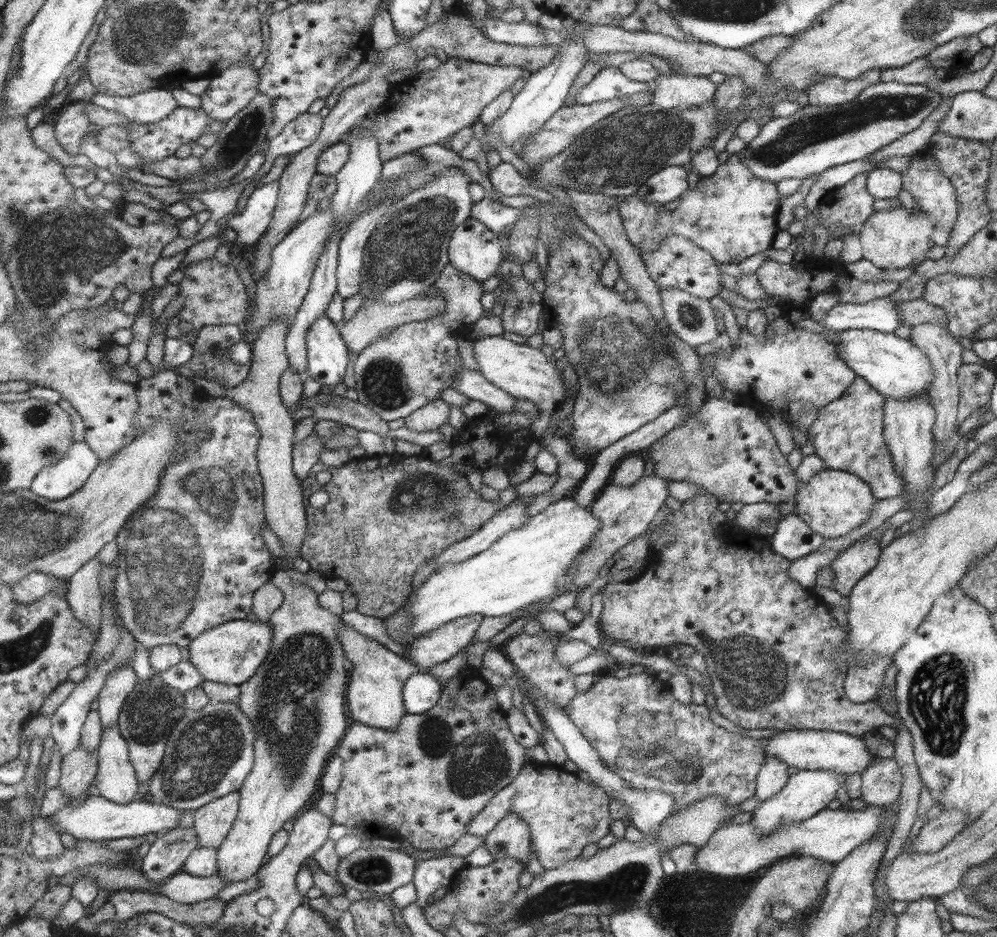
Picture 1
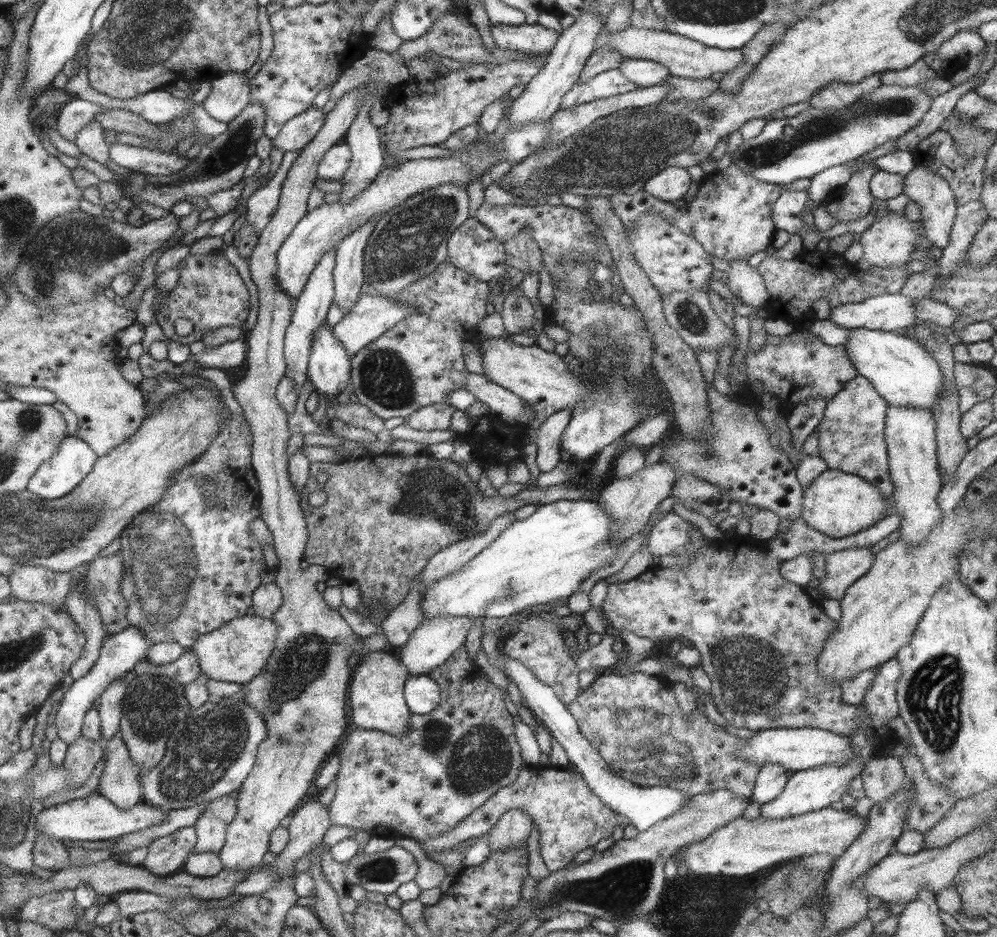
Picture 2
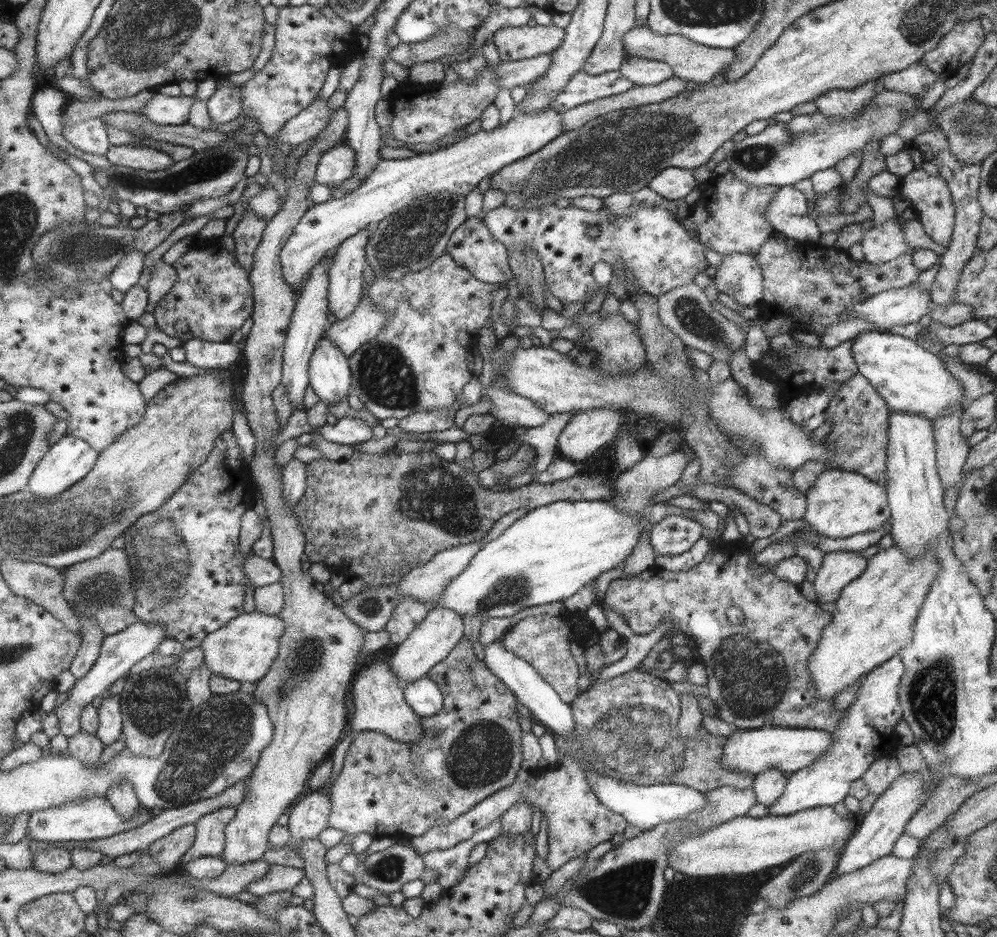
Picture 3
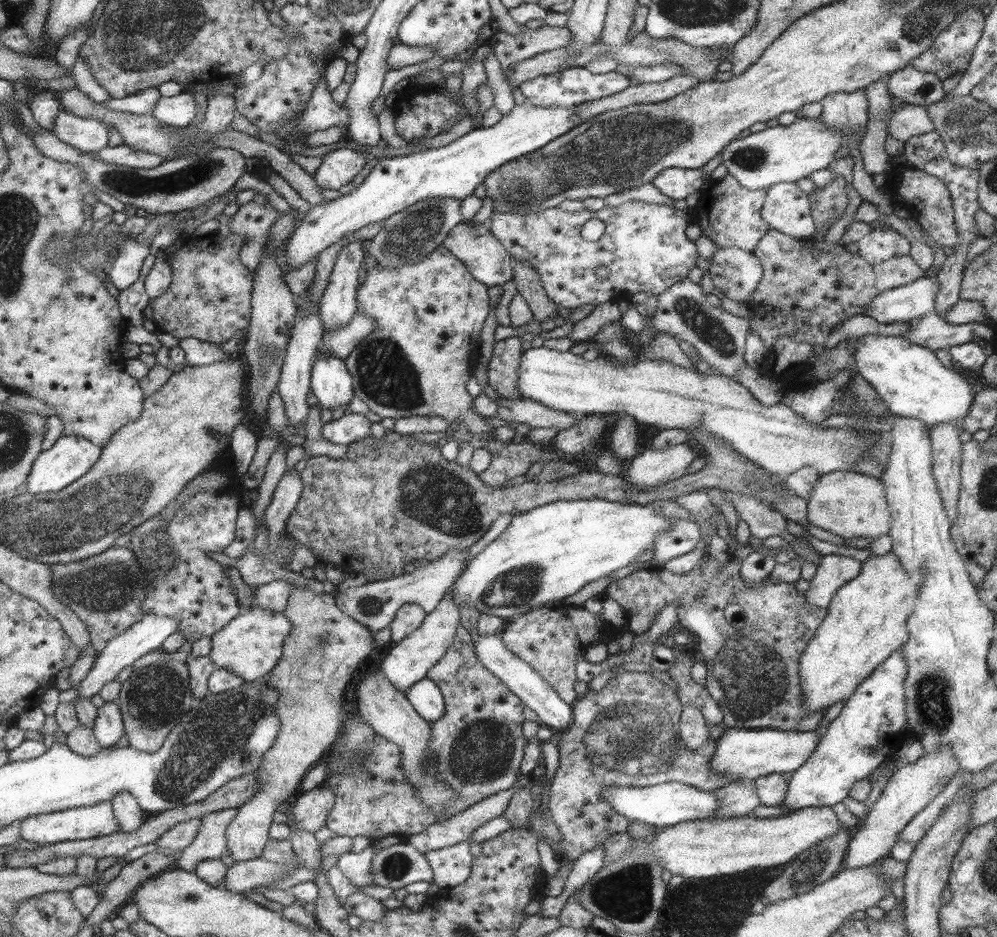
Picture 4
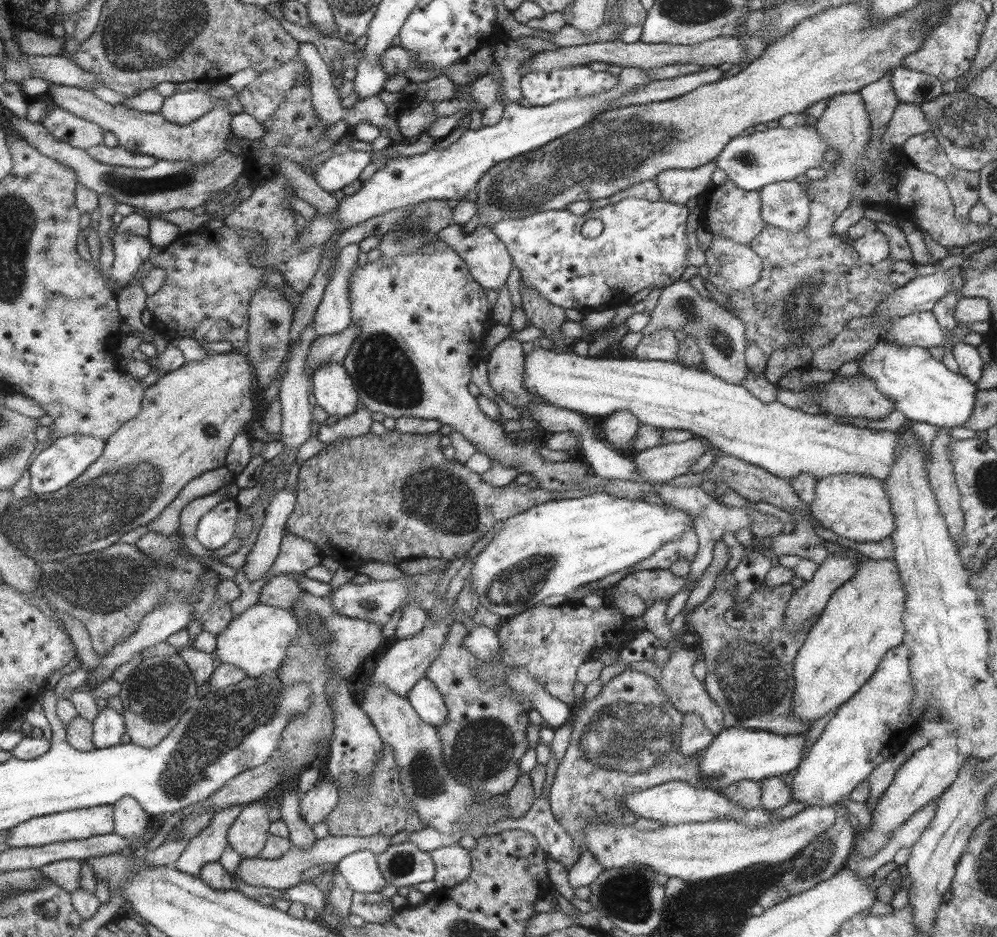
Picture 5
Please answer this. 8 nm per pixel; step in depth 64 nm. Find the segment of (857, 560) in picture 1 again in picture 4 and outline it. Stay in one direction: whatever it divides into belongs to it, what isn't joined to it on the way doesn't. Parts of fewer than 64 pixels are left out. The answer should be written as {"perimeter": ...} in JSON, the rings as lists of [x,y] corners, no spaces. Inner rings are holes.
{"perimeter":[[[828,554],[821,556],[816,573],[809,581],[803,595],[803,606],[817,606],[825,609],[835,596],[835,591],[847,581],[853,580],[861,572],[862,562],[853,558]]]}

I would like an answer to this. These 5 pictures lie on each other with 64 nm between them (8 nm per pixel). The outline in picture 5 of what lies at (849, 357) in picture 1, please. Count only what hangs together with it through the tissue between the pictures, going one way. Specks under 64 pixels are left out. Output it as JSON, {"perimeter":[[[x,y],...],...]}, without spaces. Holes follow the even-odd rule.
{"perimeter":[[[877,340],[865,354],[861,354],[854,362],[856,362],[858,372],[869,377],[877,389],[885,395],[885,398],[892,400],[894,411],[900,412],[909,421],[923,422],[939,429],[963,427],[974,410],[977,391],[974,383],[969,382],[963,375],[950,371],[944,366],[944,363],[934,359],[928,349],[918,346],[897,346],[895,342]]]}

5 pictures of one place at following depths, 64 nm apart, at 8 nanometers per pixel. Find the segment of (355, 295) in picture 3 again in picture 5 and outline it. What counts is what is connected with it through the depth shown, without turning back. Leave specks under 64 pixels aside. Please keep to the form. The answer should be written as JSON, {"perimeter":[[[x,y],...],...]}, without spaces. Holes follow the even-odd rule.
{"perimeter":[[[349,243],[338,250],[335,270],[325,285],[321,302],[315,309],[313,332],[317,337],[339,334],[352,322],[349,310],[349,271],[357,263],[358,243]]]}

